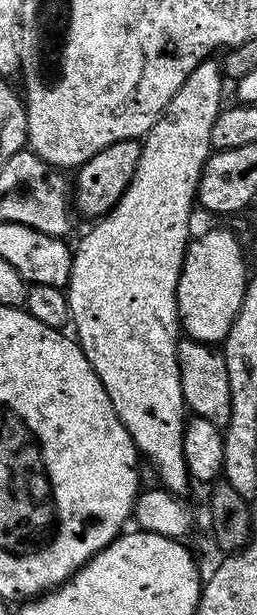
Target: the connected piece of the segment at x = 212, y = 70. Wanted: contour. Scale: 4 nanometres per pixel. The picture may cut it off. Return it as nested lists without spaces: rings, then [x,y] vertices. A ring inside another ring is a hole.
[[[206,61],[192,71],[187,77],[187,81],[183,81],[183,85],[179,85],[175,97],[171,97],[171,101],[166,105],[165,112],[157,118],[155,125],[143,136],[141,156],[139,157],[134,175],[126,186],[125,192],[122,193],[117,203],[108,212],[92,224],[94,227],[78,241],[77,247],[75,243],[75,246],[72,248],[73,264],[71,265],[71,277],[69,278],[67,288],[69,318],[71,320],[71,327],[77,330],[75,332],[77,344],[83,349],[87,361],[91,361],[99,381],[103,381],[103,389],[107,389],[107,397],[111,397],[111,405],[115,409],[119,421],[123,421],[127,433],[133,439],[133,444],[137,446],[138,452],[144,456],[147,463],[156,471],[156,478],[159,480],[160,486],[164,487],[166,491],[174,493],[185,493],[181,491],[185,491],[191,486],[187,461],[183,461],[183,433],[185,432],[187,408],[181,382],[179,381],[179,365],[177,364],[177,341],[179,338],[177,282],[181,276],[181,265],[185,260],[185,249],[188,247],[191,238],[189,218],[193,215],[193,207],[195,211],[197,186],[201,184],[201,171],[204,169],[205,163],[209,160],[211,154],[211,129],[215,125],[217,114],[223,110],[223,103],[221,103],[221,81],[223,82],[222,68],[216,62],[213,64],[213,61]]]

